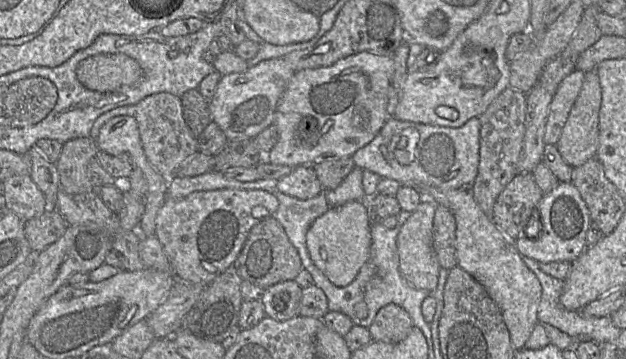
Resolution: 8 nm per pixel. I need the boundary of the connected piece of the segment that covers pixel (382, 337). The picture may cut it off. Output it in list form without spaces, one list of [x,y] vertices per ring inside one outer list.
[[[389,303],[377,312],[368,329],[372,341],[398,343],[409,335],[413,327],[409,313],[403,307]]]

